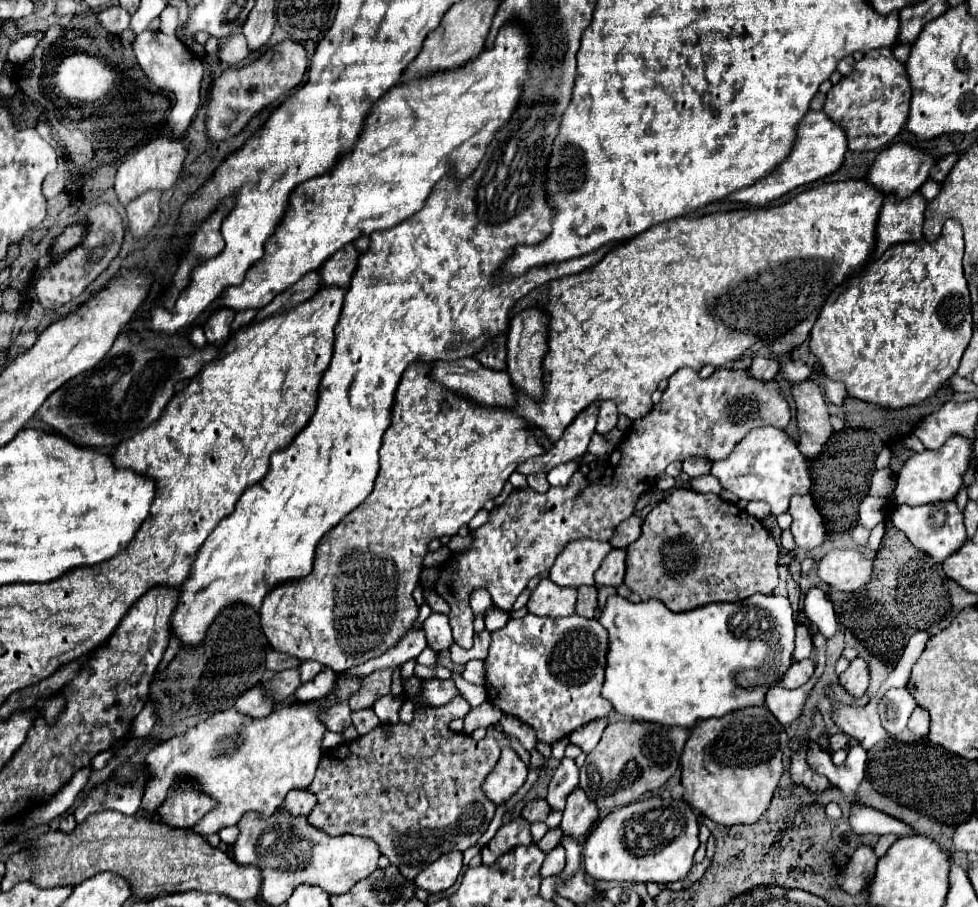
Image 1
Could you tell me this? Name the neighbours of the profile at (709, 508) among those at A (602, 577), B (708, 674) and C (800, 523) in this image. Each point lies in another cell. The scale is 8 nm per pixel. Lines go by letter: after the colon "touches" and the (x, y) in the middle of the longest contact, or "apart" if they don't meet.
A: touches (624, 564)
B: touches (704, 604)
C: apart

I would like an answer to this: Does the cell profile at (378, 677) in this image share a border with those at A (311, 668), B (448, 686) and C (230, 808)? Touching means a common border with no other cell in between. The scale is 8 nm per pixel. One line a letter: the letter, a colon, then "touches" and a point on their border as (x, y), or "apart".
A: apart
B: apart
C: touches (358, 690)

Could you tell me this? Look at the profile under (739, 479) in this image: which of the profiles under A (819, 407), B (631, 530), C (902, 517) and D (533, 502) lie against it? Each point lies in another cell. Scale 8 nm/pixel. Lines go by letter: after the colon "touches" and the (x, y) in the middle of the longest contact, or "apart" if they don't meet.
A: touches (801, 451)
B: apart
C: apart
D: touches (767, 426)

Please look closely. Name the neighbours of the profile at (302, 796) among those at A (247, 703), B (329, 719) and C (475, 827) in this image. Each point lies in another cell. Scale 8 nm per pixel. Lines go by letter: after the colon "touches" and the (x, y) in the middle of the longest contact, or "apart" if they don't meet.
A: apart
B: apart
C: touches (316, 799)

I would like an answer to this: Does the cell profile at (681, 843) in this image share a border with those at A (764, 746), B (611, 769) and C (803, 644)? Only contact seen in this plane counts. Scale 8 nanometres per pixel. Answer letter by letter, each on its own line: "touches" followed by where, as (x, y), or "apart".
A: touches (688, 804)
B: touches (625, 805)
C: apart

